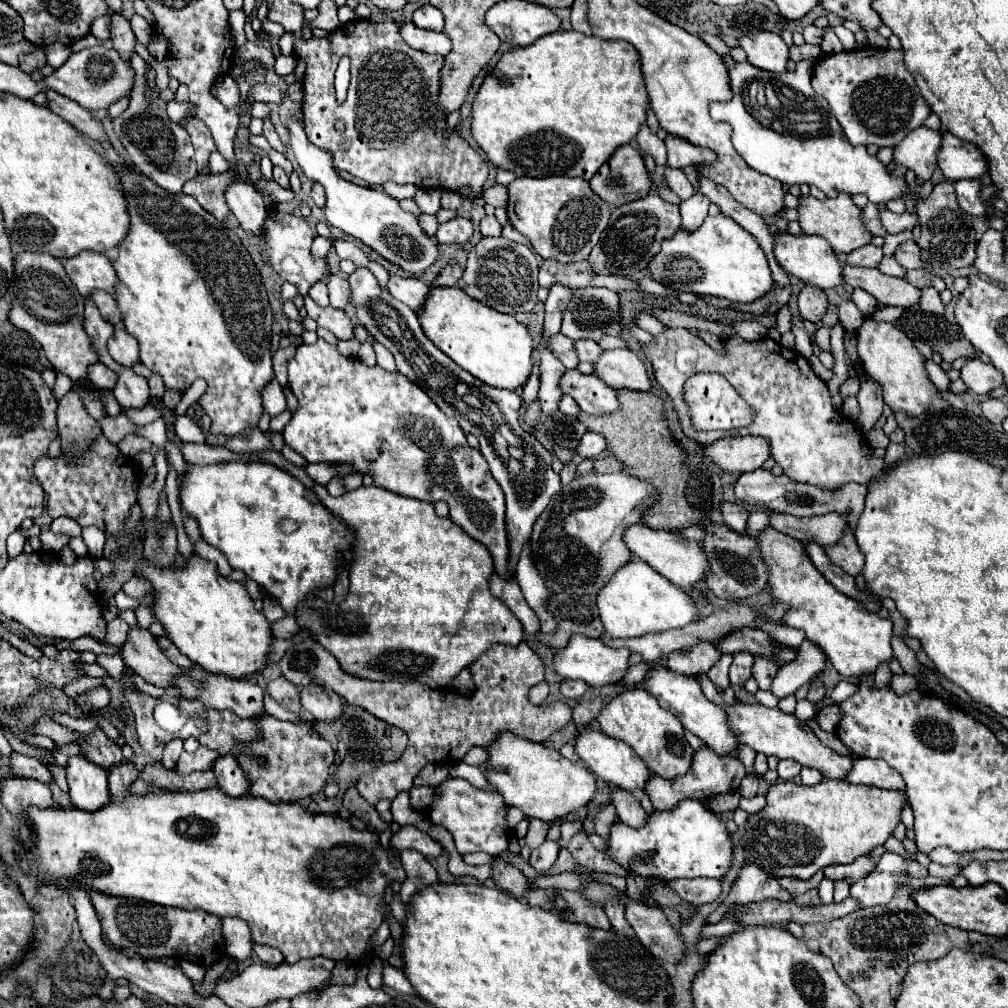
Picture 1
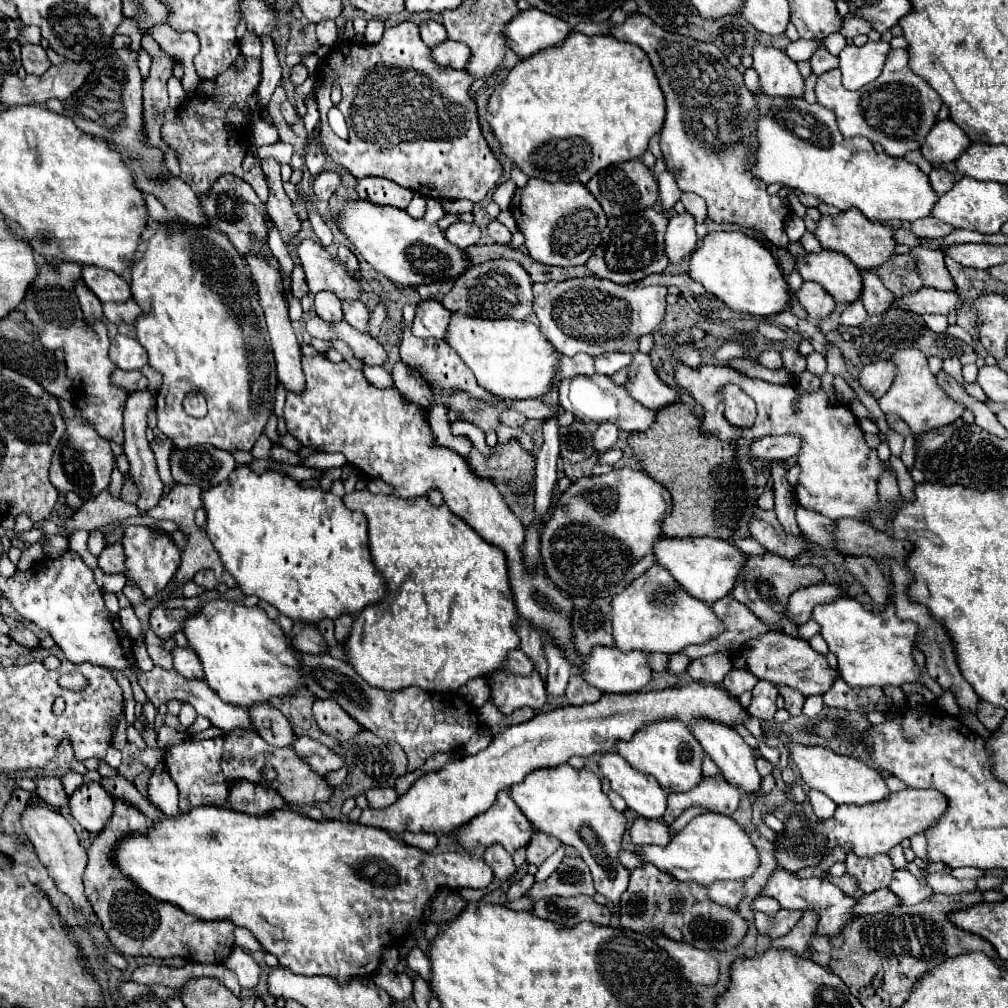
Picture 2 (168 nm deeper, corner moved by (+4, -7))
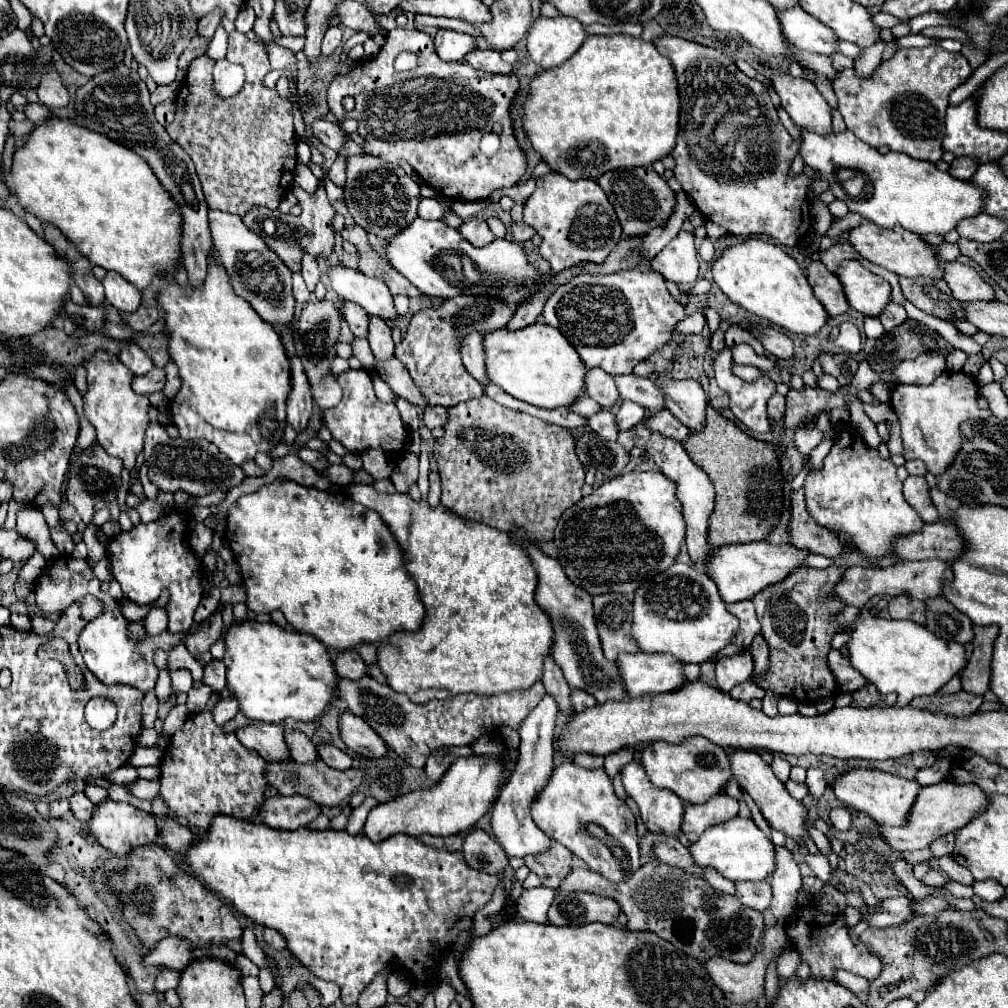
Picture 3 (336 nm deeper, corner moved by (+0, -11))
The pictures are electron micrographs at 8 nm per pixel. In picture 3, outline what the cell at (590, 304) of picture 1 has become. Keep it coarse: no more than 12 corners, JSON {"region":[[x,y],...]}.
{"region":[[578,275],[544,305],[586,367],[626,375],[686,317],[662,275]]}

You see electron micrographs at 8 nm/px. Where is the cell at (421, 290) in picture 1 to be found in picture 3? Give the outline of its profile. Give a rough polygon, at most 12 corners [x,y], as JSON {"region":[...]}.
{"region":[[470,333],[462,341],[462,361],[484,387],[486,375],[482,335]]}

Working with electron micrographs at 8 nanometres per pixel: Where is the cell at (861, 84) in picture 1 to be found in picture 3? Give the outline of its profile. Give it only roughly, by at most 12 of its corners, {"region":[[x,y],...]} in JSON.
{"region":[[940,45],[832,79],[870,147],[940,161],[950,93],[972,75]]}

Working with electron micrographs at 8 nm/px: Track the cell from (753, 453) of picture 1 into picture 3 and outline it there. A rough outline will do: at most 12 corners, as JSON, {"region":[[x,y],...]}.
{"region":[[804,425],[794,435],[796,447],[804,457],[822,439],[816,425]]}

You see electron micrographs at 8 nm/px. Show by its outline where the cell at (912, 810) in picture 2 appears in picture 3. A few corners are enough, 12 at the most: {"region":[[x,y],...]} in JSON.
{"region":[[970,783],[922,787],[906,827],[884,827],[894,851],[924,849],[988,805]]}

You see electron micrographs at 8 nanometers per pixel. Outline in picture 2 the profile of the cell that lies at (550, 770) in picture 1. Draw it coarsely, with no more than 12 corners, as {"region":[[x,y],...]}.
{"region":[[568,763],[510,797],[538,831],[574,845],[618,907],[626,819],[600,779]]}

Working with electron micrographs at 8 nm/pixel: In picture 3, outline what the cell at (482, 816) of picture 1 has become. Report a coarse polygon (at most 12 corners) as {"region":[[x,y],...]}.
{"region":[[546,695],[520,727],[520,763],[492,807],[508,857],[544,853],[530,803],[554,771],[558,707]]}

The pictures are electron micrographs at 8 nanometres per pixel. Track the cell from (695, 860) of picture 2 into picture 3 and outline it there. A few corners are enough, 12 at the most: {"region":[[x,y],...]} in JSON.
{"region":[[752,819],[710,827],[690,845],[730,881],[768,879],[774,843]]}

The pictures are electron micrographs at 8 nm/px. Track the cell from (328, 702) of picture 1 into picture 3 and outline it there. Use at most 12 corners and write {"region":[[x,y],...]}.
{"region":[[358,715],[340,717],[344,743],[362,757],[384,757],[388,745]]}

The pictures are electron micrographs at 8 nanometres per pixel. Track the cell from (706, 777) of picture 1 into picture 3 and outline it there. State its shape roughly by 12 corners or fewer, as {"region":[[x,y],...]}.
{"region":[[726,793],[686,805],[682,833],[694,843],[712,825],[738,815]]}

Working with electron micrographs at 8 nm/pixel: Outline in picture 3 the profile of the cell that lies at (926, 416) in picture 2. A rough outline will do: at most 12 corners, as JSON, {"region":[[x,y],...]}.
{"region":[[944,371],[894,387],[904,457],[934,477],[962,449],[960,425],[986,419],[974,377]]}

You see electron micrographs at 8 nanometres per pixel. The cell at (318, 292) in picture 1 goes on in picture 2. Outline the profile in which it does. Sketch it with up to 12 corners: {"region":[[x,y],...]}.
{"region":[[330,291],[314,297],[314,311],[324,321],[342,321],[340,299]]}

